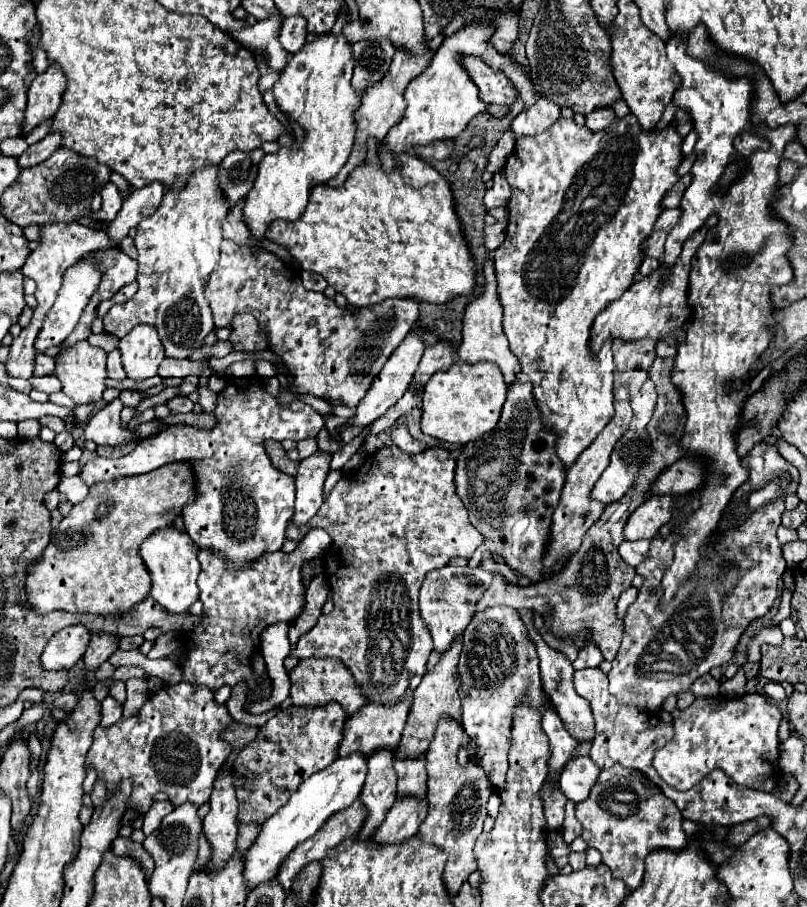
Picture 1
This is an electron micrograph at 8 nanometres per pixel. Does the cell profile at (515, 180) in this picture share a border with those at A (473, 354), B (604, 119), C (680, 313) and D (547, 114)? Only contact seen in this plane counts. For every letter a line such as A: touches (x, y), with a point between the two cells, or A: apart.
A: touches (502, 320)
B: touches (602, 130)
C: touches (597, 317)
D: touches (541, 131)

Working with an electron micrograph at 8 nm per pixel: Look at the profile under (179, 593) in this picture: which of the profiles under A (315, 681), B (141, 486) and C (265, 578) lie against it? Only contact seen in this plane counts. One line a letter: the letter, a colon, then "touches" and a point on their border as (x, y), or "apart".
A: apart
B: touches (144, 561)
C: touches (198, 576)

